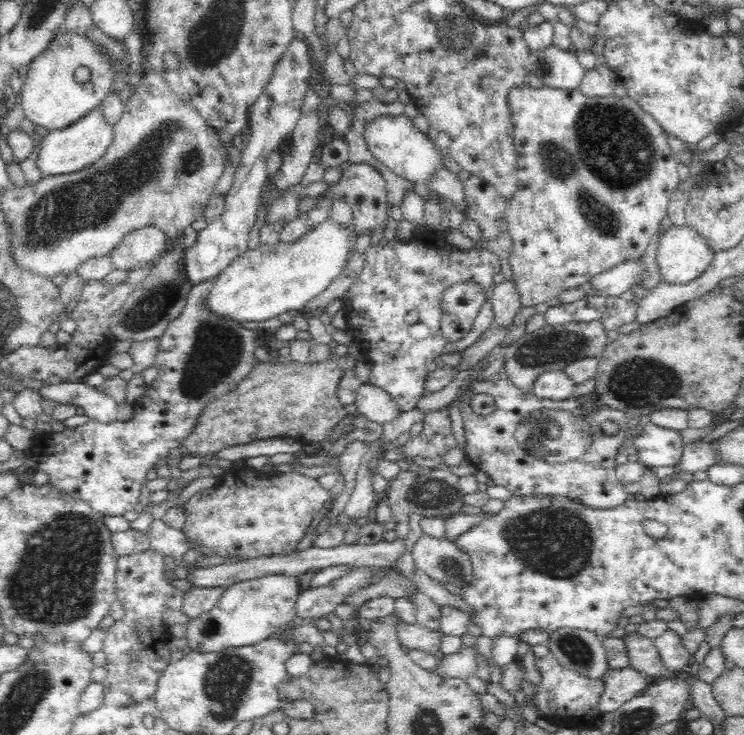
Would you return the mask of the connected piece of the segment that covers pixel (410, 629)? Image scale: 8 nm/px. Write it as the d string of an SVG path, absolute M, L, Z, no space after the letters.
M401 618L395 623L395 632L405 649L436 654L442 647L442 638L439 631L430 631L417 624L406 624Z

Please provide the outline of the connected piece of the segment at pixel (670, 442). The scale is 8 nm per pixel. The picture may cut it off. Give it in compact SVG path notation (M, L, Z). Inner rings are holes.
M646 423L640 433L630 434L638 460L646 467L674 466L681 462L684 443L680 432Z

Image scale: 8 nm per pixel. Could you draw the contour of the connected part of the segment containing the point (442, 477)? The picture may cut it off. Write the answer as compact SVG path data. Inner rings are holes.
M441 465L430 469L429 474L417 476L407 499L413 514L444 518L460 512L462 496L458 476Z

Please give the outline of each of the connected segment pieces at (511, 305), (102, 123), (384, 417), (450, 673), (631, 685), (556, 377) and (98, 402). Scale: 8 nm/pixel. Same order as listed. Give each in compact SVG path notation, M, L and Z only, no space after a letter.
M510 279L503 280L501 283L496 284L488 295L494 313L494 322L492 324L496 327L502 327L502 329L510 328L512 322L514 322L514 316L522 308L520 295L516 291L514 281Z
M96 107L86 118L80 118L80 122L74 126L68 126L64 130L54 130L42 138L37 161L38 169L42 177L74 174L103 158L112 140L113 127L109 126L107 120L102 117L100 107Z
M361 383L356 389L355 404L360 415L380 425L393 421L401 414L389 394L370 383Z
M463 645L458 652L445 655L430 672L434 672L444 679L454 677L466 679L476 674L478 666L476 652Z
M630 666L609 669L602 678L604 687L598 700L598 710L601 713L614 712L631 698L646 692L649 685L644 677Z
M550 370L536 376L532 391L539 398L562 401L575 394L574 381L562 370Z
M61 382L39 388L44 400L52 400L57 404L70 403L82 407L88 419L108 424L116 421L118 404L106 393L94 389L92 385L82 382Z

